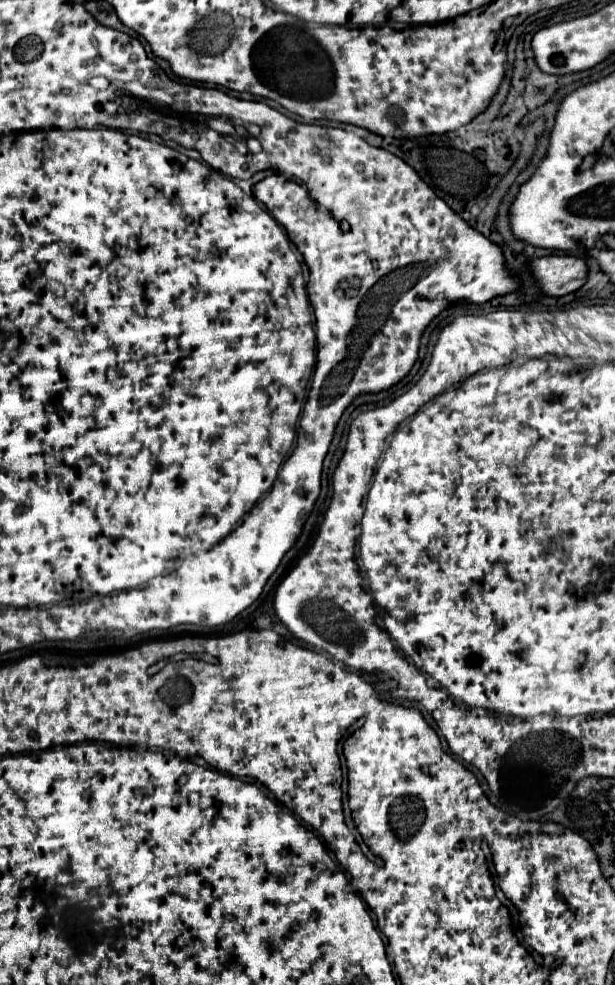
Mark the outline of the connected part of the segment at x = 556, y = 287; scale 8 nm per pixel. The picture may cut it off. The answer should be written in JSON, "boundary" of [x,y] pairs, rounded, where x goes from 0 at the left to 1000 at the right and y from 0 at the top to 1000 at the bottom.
{"boundary":[[[894,258],[865,266],[865,276],[891,301],[917,301],[953,288],[956,270],[950,262],[927,258]]]}

